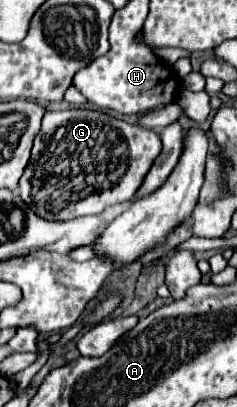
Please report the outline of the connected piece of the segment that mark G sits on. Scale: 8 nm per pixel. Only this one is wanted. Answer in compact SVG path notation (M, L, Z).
M98 110L46 112L26 168L30 176L20 180L30 186L22 192L22 200L46 220L102 214L108 206L134 198L160 152L160 136L150 128L128 124Z

